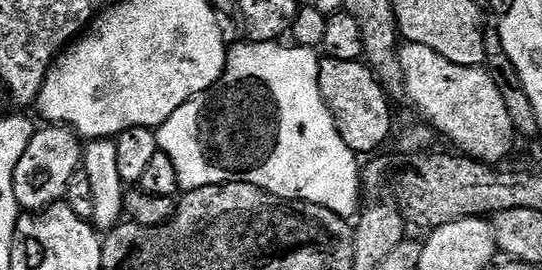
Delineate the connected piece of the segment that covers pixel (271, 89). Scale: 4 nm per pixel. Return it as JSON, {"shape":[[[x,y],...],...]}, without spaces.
{"shape":[[[242,41],[237,43],[236,46],[232,45],[227,51],[229,76],[220,78],[208,93],[198,98],[191,98],[185,104],[181,104],[181,108],[177,108],[177,112],[173,112],[173,116],[169,116],[169,120],[165,120],[163,125],[158,127],[159,149],[169,156],[169,160],[173,160],[173,168],[177,168],[180,187],[184,191],[189,191],[206,186],[220,186],[226,182],[244,182],[245,184],[253,184],[278,198],[286,198],[288,202],[317,204],[329,208],[329,212],[339,214],[342,218],[354,219],[361,210],[361,205],[359,206],[359,198],[361,199],[361,162],[356,154],[347,147],[345,140],[341,140],[341,132],[337,128],[331,109],[325,104],[325,100],[321,96],[321,88],[319,87],[320,55],[309,46],[296,46],[294,44],[283,46],[284,44],[279,42]]]}

